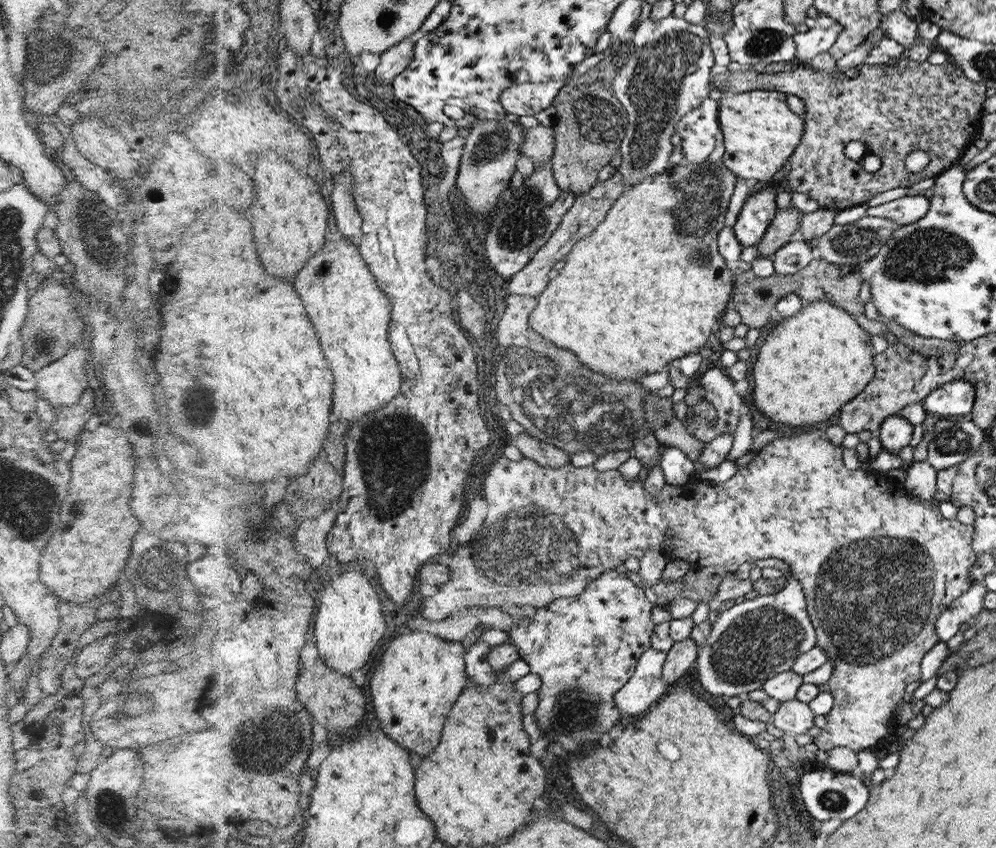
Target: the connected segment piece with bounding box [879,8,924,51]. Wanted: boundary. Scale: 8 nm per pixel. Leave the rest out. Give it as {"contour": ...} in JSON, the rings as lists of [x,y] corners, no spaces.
{"contour":[[[900,8],[894,12],[888,12],[879,28],[883,28],[887,38],[898,42],[907,51],[924,42],[919,36],[918,25],[918,20],[907,16],[904,10]]]}

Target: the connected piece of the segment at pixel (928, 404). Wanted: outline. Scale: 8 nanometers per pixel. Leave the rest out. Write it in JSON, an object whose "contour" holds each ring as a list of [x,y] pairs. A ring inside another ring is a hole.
{"contour":[[[952,381],[936,388],[924,401],[926,415],[929,413],[945,418],[962,418],[971,412],[976,391],[968,381]]]}

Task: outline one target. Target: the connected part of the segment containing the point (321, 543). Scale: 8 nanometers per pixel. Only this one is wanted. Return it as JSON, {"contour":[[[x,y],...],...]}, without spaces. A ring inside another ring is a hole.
{"contour":[[[334,506],[328,507],[321,516],[302,521],[300,530],[296,534],[299,552],[310,559],[316,570],[324,567],[324,562],[331,554],[328,534],[336,526],[339,515],[340,510],[336,510]]]}

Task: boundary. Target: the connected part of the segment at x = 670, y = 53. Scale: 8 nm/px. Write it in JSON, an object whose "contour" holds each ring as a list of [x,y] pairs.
{"contour":[[[671,16],[663,20],[646,19],[640,22],[640,34],[636,36],[636,46],[630,58],[623,60],[619,75],[615,79],[616,96],[626,109],[630,132],[620,146],[622,162],[617,170],[622,173],[624,184],[629,188],[648,176],[660,174],[671,168],[673,145],[670,138],[678,127],[679,120],[688,112],[703,104],[710,92],[710,72],[714,66],[714,49],[711,47],[712,34],[703,24],[690,24],[684,18]]]}

